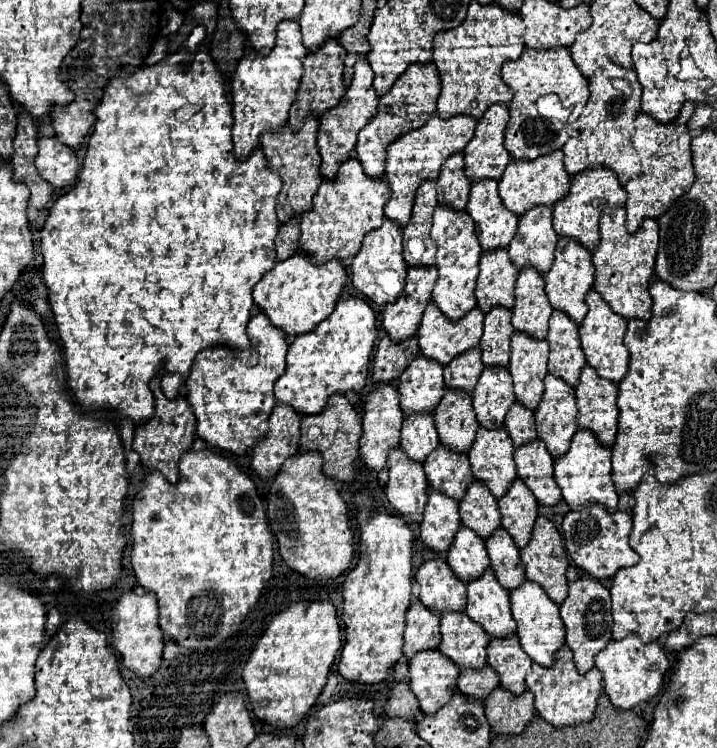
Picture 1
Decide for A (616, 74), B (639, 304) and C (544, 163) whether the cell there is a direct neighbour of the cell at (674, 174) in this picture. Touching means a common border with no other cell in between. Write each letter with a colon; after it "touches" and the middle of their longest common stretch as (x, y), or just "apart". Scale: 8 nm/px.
A: touches (635, 150)
B: touches (639, 226)
C: apart

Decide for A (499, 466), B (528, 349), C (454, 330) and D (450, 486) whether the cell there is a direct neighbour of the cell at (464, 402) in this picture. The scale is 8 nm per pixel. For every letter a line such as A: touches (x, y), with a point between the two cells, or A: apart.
A: touches (474, 439)
B: apart
C: apart
D: touches (453, 449)

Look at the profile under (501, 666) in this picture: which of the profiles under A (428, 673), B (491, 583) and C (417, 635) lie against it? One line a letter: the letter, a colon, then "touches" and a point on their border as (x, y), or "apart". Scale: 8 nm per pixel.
A: apart
B: touches (503, 638)
C: apart

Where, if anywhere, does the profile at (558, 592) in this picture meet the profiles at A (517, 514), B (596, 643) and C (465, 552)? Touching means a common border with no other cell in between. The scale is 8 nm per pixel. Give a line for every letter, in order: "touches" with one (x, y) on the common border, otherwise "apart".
A: touches (531, 534)
B: touches (566, 595)
C: apart

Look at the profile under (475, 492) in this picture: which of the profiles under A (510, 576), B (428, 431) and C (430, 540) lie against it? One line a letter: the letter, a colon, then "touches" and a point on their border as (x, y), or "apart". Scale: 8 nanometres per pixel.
A: touches (493, 532)
B: apart
C: touches (459, 513)

